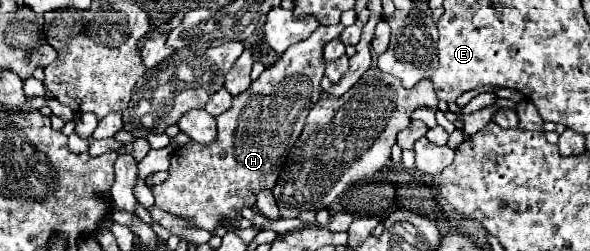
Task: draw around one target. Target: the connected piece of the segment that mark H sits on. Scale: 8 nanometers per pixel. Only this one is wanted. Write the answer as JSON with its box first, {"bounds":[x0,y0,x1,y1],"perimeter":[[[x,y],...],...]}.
{"bounds":[153,24,341,232],"perimeter":[[[341,24],[319,26],[313,36],[289,46],[277,64],[265,68],[249,90],[235,96],[233,106],[215,118],[217,140],[213,144],[191,142],[177,148],[171,156],[169,178],[153,186],[155,204],[209,232],[219,226],[231,226],[231,220],[241,220],[239,212],[257,202],[255,194],[277,184],[287,154],[303,132],[309,110],[321,96],[323,48],[341,32]]]}

